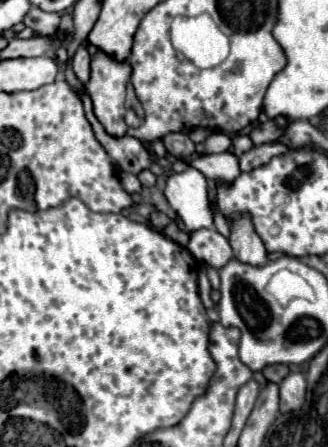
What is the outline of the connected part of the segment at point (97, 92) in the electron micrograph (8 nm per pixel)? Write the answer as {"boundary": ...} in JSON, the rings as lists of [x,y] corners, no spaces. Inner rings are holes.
{"boundary":[[[96,51],[90,63],[88,95],[94,103],[94,113],[110,135],[126,135],[124,99],[126,83],[130,81],[132,67],[128,61],[118,61],[104,51]]]}

